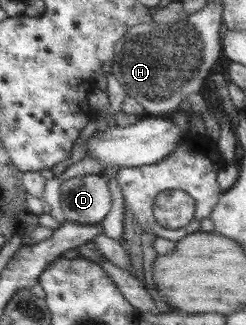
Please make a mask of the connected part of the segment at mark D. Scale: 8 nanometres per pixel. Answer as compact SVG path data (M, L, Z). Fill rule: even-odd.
M101 174L74 176L61 182L59 203L66 221L100 223L110 210L112 196Z

